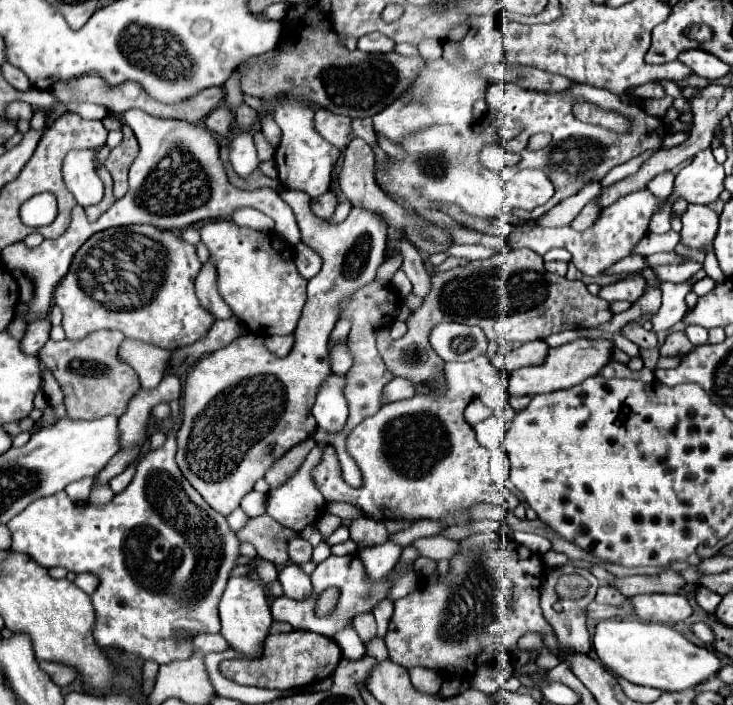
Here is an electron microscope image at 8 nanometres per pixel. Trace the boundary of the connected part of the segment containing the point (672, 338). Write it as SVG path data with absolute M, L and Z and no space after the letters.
M671 332L661 346L661 356L685 356L691 348L693 344L685 336L685 332Z

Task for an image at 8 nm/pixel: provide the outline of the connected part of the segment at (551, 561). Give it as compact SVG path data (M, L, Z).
M550 550L543 555L543 561L548 567L554 568L566 564L568 557L563 553Z

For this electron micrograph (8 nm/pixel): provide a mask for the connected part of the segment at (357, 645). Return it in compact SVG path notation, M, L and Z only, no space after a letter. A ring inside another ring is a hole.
M349 630L349 634L341 634L341 638L349 638L349 642L345 642L345 658L349 660L361 660L365 656L365 646L363 642L359 640L357 632Z

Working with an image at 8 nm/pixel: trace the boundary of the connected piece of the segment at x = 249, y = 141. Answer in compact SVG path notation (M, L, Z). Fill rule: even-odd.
M237 130L229 142L229 160L233 170L247 178L251 172L257 170L257 150L253 144L253 136L247 130ZM235 148L235 150L233 150Z

